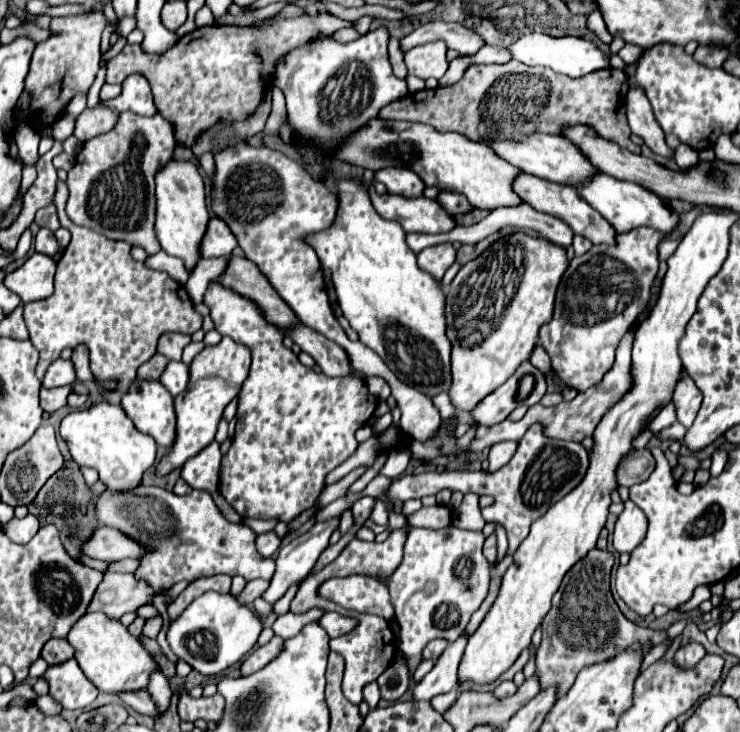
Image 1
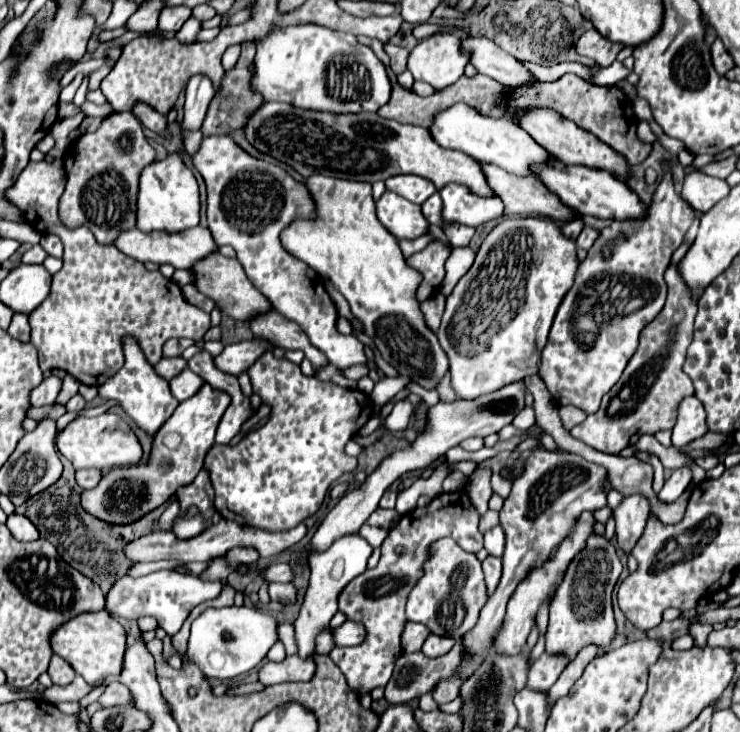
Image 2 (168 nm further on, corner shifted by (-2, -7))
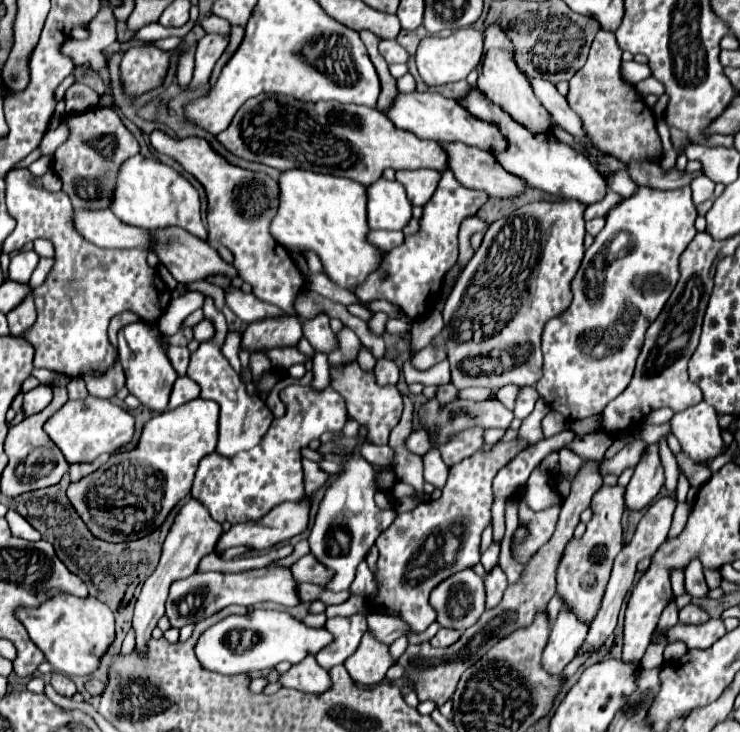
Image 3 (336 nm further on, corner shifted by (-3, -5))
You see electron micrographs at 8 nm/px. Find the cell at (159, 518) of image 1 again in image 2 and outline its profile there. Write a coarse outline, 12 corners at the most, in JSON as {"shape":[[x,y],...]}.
{"shape":[[289,563],[271,565],[267,581],[291,583],[295,577]]}

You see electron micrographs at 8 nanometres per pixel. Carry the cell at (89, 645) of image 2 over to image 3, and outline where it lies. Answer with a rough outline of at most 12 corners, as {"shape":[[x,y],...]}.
{"shape":[[56,595],[16,617],[68,677],[92,675],[116,639],[94,597]]}

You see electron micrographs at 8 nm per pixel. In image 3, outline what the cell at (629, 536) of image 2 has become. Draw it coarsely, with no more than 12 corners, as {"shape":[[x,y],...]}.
{"shape":[[658,445],[648,447],[624,493],[628,511],[646,509],[664,485]]}

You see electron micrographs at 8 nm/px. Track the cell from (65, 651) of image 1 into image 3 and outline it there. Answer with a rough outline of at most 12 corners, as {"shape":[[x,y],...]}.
{"shape":[[52,673],[50,685],[64,697],[76,693],[76,685],[62,673]]}

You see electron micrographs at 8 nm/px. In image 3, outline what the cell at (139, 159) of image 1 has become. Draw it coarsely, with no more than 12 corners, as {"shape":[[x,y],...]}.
{"shape":[[112,109],[68,115],[54,173],[74,209],[110,207],[140,153]]}

